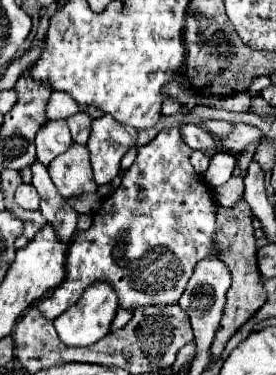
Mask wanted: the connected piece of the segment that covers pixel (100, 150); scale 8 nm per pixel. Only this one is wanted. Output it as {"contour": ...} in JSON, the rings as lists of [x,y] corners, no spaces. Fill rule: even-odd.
{"contour":[[[102,115],[100,119],[92,121],[92,135],[88,139],[88,151],[90,151],[96,185],[110,183],[120,171],[120,159],[124,157],[124,153],[136,145],[136,143],[114,141],[110,133],[116,125],[118,121],[114,121],[110,115]]]}

